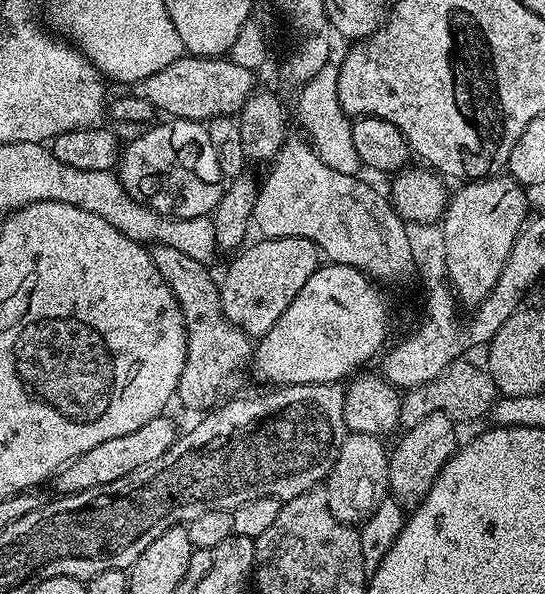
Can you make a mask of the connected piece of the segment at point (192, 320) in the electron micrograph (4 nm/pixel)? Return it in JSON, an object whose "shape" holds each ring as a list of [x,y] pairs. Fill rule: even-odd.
{"shape":[[[152,245],[149,252],[157,271],[161,271],[161,279],[169,283],[187,328],[187,358],[185,371],[181,371],[177,401],[187,409],[210,411],[216,408],[219,392],[230,383],[231,376],[246,365],[248,368],[253,357],[252,338],[223,316],[219,286],[204,262],[189,259],[189,255],[164,245]]]}

